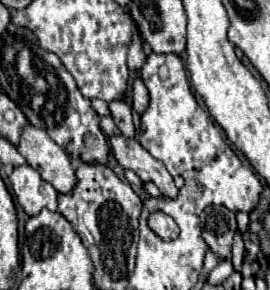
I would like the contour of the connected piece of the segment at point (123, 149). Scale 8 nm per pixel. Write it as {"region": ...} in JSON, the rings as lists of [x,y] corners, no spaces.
{"region":[[[111,135],[109,147],[119,165],[123,165],[123,169],[133,169],[141,177],[141,181],[153,181],[167,197],[177,195],[179,189],[175,187],[173,177],[165,169],[165,165],[155,157],[151,157],[151,153],[143,149],[139,141],[127,139],[125,135]]]}

